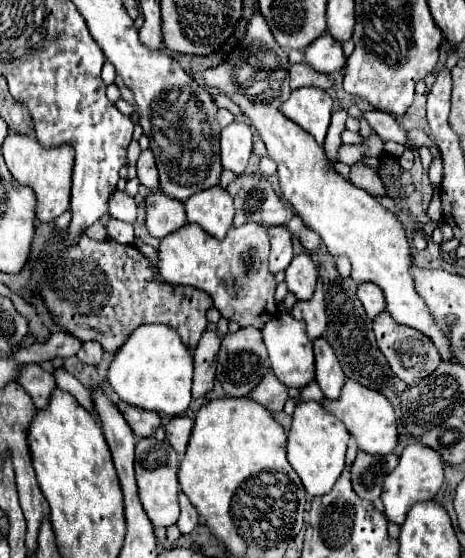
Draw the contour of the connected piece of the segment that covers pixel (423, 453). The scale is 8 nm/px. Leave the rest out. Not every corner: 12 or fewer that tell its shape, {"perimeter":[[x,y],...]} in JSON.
{"perimeter":[[407,445],[385,477],[387,521],[431,501],[443,483],[441,455]]}

